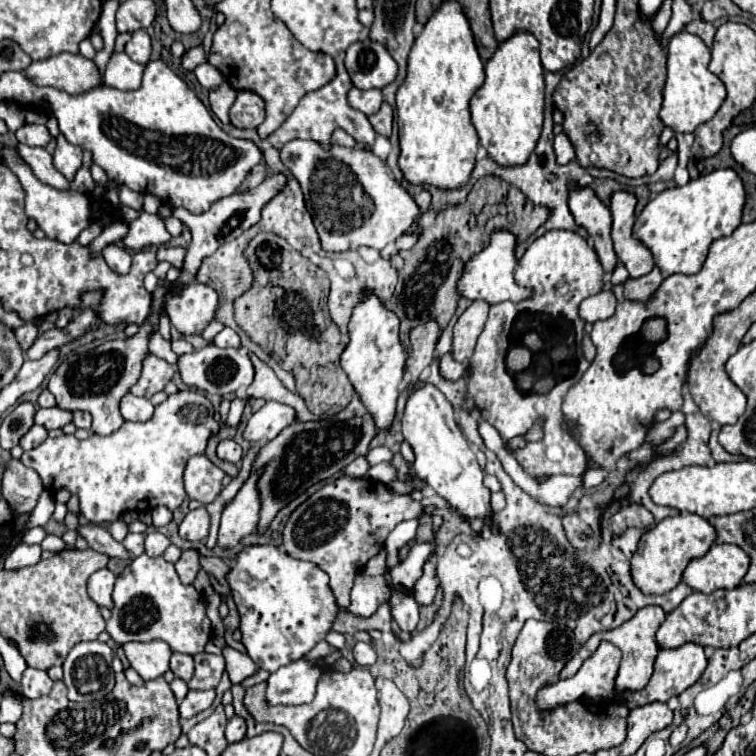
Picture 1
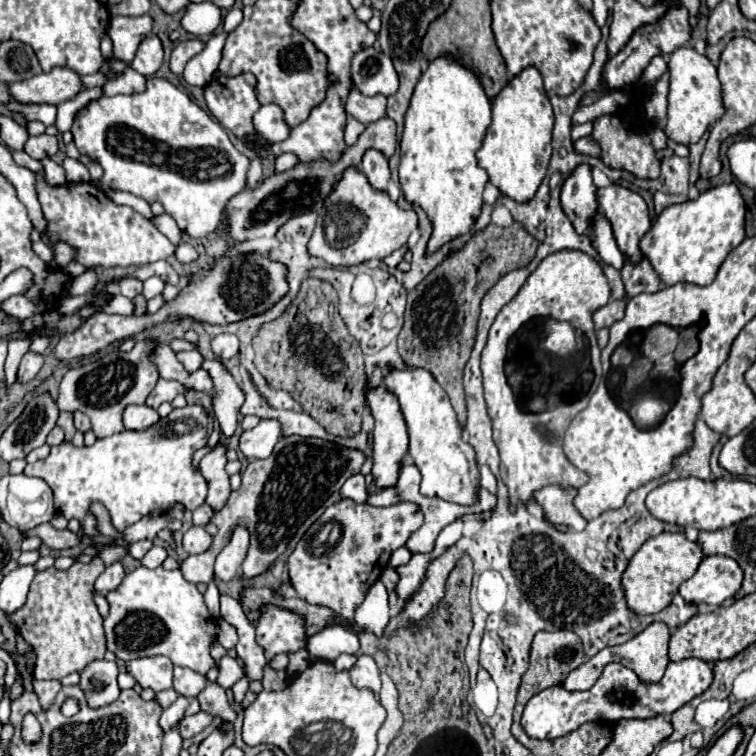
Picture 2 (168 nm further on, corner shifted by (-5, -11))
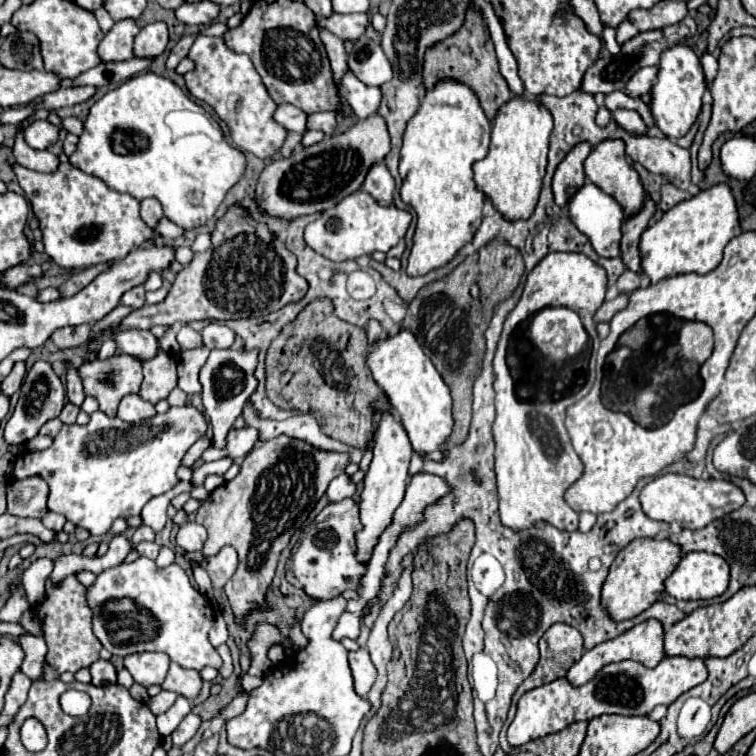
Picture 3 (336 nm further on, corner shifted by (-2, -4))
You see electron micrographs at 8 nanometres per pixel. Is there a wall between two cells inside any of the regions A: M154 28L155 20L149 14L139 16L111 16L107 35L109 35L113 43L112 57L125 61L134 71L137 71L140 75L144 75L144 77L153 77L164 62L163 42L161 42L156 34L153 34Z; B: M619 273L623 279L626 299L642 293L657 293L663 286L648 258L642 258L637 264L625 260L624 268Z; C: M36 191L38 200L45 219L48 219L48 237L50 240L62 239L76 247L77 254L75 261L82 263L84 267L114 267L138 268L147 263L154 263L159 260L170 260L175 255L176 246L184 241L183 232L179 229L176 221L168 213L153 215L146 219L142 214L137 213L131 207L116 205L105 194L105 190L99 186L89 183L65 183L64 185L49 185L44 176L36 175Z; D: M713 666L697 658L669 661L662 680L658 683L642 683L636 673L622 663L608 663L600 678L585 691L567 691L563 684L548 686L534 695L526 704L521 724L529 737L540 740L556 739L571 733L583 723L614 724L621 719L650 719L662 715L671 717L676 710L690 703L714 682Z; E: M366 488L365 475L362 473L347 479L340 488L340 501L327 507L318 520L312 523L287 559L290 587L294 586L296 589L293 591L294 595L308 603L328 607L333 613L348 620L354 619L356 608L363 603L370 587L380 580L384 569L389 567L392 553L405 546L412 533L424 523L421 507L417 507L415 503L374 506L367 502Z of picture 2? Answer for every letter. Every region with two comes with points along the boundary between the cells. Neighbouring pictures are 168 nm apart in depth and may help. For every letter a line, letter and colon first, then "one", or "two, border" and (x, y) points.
A: two, border (152, 34), (148, 34), (139, 43), (130, 63)
B: one
C: two, border (149, 219), (162, 233), (175, 246)
D: one
E: two, border (342, 498), (354, 500), (366, 502)

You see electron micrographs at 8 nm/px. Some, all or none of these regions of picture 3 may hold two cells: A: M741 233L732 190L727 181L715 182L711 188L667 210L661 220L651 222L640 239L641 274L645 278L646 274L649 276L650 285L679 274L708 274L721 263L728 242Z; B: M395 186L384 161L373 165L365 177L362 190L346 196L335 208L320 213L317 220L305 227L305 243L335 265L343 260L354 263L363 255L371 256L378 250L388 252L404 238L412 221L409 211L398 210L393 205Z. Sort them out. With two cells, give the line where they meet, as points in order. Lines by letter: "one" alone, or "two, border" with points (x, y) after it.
A: one
B: two, border (362, 190), (364, 189), (379, 204), (392, 205)

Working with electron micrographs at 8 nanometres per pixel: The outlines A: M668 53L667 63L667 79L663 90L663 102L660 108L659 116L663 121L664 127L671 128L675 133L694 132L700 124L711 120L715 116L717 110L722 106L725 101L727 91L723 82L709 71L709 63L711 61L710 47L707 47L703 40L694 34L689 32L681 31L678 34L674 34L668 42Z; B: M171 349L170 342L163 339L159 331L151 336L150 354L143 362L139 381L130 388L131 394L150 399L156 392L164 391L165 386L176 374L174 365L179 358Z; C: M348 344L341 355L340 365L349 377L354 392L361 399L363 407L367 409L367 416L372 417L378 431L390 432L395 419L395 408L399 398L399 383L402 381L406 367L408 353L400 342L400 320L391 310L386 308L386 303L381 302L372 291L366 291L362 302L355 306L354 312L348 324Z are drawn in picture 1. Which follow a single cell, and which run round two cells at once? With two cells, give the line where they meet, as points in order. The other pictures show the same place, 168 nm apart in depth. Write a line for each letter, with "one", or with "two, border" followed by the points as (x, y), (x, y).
A: one
B: two, border (150, 354), (153, 353), (174, 364)
C: one

